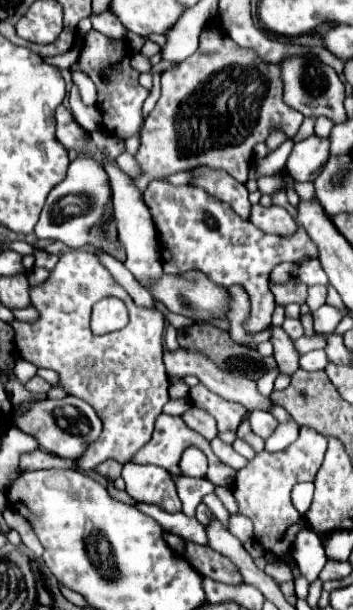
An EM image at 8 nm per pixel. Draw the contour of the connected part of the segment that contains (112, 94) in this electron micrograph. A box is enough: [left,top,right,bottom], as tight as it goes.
[72,31,148,139]

